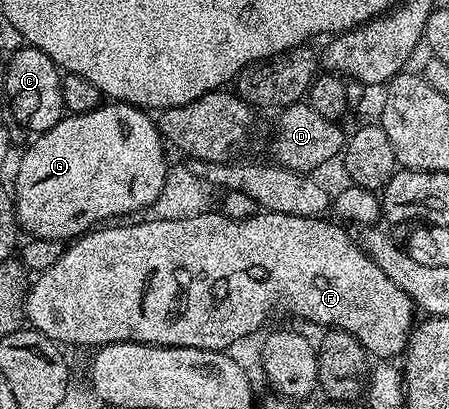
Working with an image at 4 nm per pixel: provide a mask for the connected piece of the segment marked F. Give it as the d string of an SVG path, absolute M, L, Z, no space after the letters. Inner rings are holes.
M262 210L260 213L251 216L249 219L243 219L240 217L229 219L227 216L220 213L210 213L207 215L200 215L199 217L187 217L186 219L158 219L156 217L149 217L149 220L147 220L146 223L125 221L120 225L101 225L94 230L86 231L84 235L72 240L72 242L62 250L60 257L55 261L55 265L51 265L51 269L40 272L40 274L32 280L29 288L29 295L25 299L25 317L31 324L32 330L42 331L47 338L53 340L53 342L58 345L66 345L65 343L70 343L73 347L89 347L88 349L96 349L107 343L146 343L147 345L155 345L156 347L190 347L191 349L207 349L208 351L228 352L230 350L229 346L231 346L232 343L237 343L240 339L245 339L248 335L255 334L256 331L268 321L269 315L275 314L276 311L286 311L289 315L298 315L301 319L310 319L313 323L322 323L322 328L336 329L351 333L351 337L358 339L359 342L365 346L365 350L370 356L377 355L373 357L376 357L381 361L392 360L394 357L400 356L409 345L409 332L412 331L415 326L415 318L413 319L413 313L415 314L414 303L407 293L397 288L395 282L391 281L391 278L387 277L387 274L383 273L382 269L379 269L379 265L377 265L375 261L373 261L363 250L363 248L361 248L358 240L354 238L352 234L349 236L348 233L341 228L344 226L342 226L340 222L332 221L333 223L328 223L327 220L328 218L325 217L308 219L307 217L295 217L294 215L279 213L278 211Z

